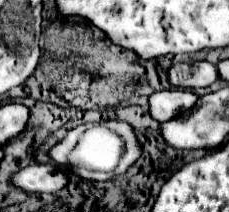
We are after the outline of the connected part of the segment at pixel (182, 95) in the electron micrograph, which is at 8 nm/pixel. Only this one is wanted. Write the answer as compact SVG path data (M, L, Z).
M189 90L153 92L149 96L149 114L157 122L171 120L171 116L175 116L175 112L183 112L183 108L191 108L191 104L195 104L195 98L199 98L199 96Z

